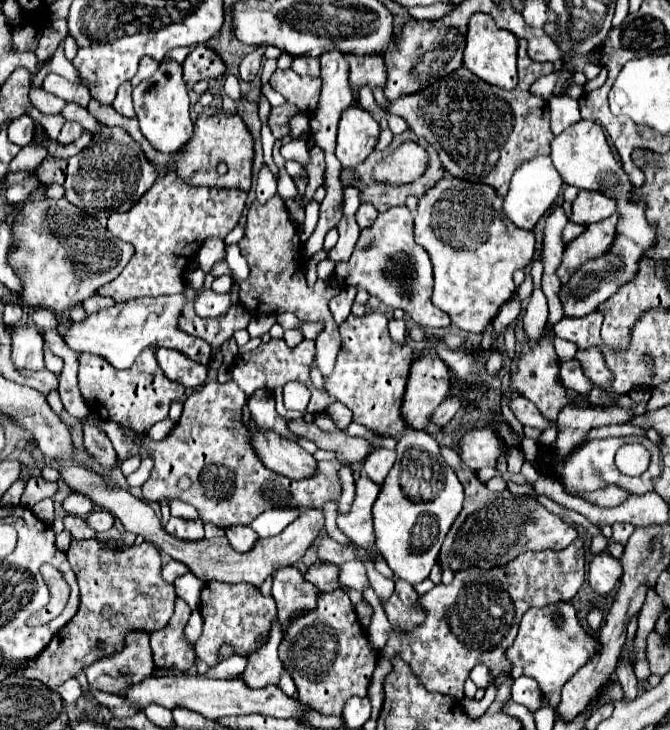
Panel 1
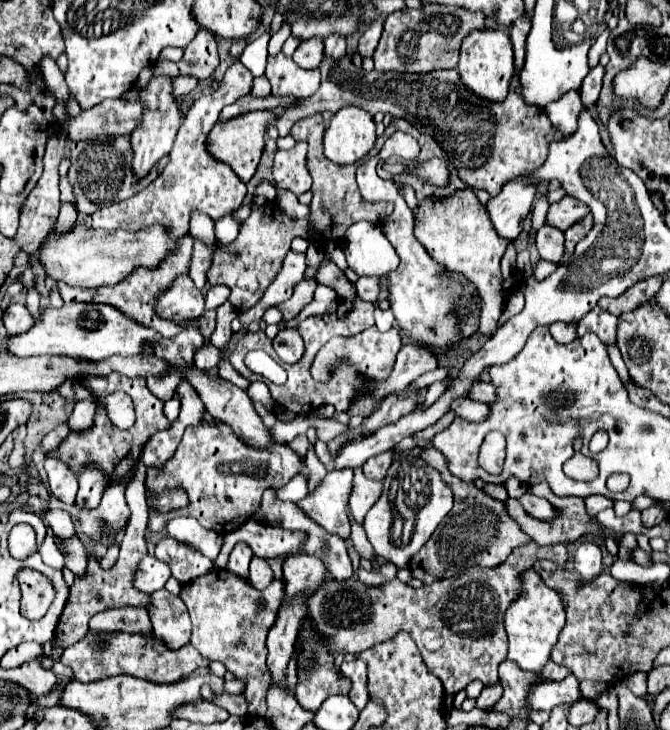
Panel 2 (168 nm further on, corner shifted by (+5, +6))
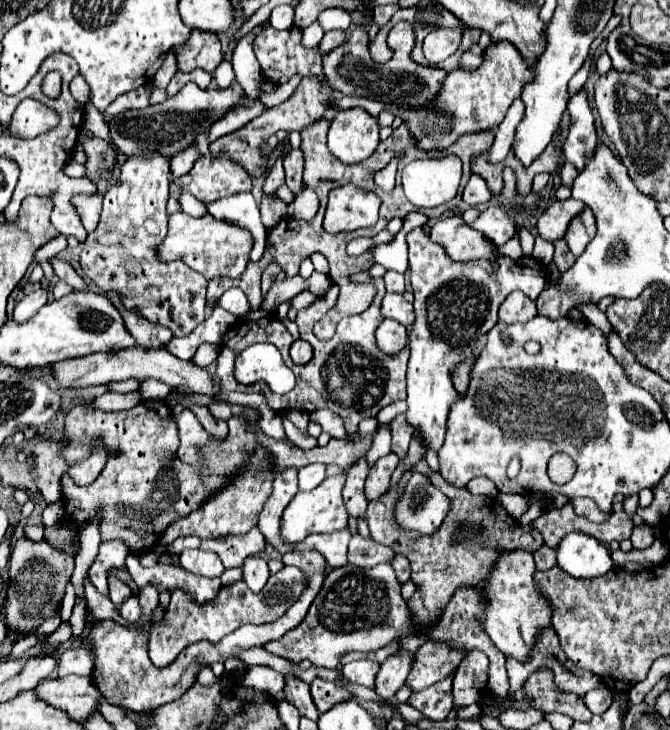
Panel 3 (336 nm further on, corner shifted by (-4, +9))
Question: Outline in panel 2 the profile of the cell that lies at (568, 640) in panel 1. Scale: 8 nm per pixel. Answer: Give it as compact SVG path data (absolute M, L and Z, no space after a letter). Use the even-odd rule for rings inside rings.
M534 569L524 571L520 597L516 597L516 601L512 601L512 607L508 607L504 613L504 629L508 635L508 659L518 663L526 671L540 671L550 659L550 651L558 641L558 633L564 627L564 621L566 613L560 595L548 585L544 585L544 581Z

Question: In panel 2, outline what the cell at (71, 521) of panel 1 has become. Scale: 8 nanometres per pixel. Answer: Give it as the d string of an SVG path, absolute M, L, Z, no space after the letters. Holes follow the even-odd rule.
M78 537L66 539L66 567L74 573L74 577L84 577L87 568L86 550Z

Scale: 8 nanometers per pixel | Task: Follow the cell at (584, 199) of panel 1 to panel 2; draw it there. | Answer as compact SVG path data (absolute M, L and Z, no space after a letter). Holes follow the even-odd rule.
M564 197L558 203L552 203L546 215L546 225L552 225L560 231L566 231L570 225L580 221L584 215L588 215L588 207L572 197Z

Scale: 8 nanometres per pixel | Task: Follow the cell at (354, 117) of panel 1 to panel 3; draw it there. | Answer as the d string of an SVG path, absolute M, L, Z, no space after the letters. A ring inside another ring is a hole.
M363 108L341 110L329 128L327 146L345 164L367 160L379 144L379 124Z

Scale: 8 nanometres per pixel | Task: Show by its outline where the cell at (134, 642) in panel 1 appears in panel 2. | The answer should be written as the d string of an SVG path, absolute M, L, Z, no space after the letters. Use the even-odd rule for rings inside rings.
M106 609L104 613L96 613L96 617L90 619L90 629L98 629L104 633L122 631L122 633L152 633L150 617L146 609Z

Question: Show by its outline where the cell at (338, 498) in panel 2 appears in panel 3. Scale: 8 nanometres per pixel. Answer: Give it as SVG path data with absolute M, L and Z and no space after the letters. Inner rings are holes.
M341 472L337 476L329 476L325 478L315 490L311 492L299 492L289 506L283 512L283 538L287 542L299 542L309 534L317 534L317 532L337 532L337 530L345 530L349 524L349 514L345 510L343 504L343 486L347 480L347 472Z

